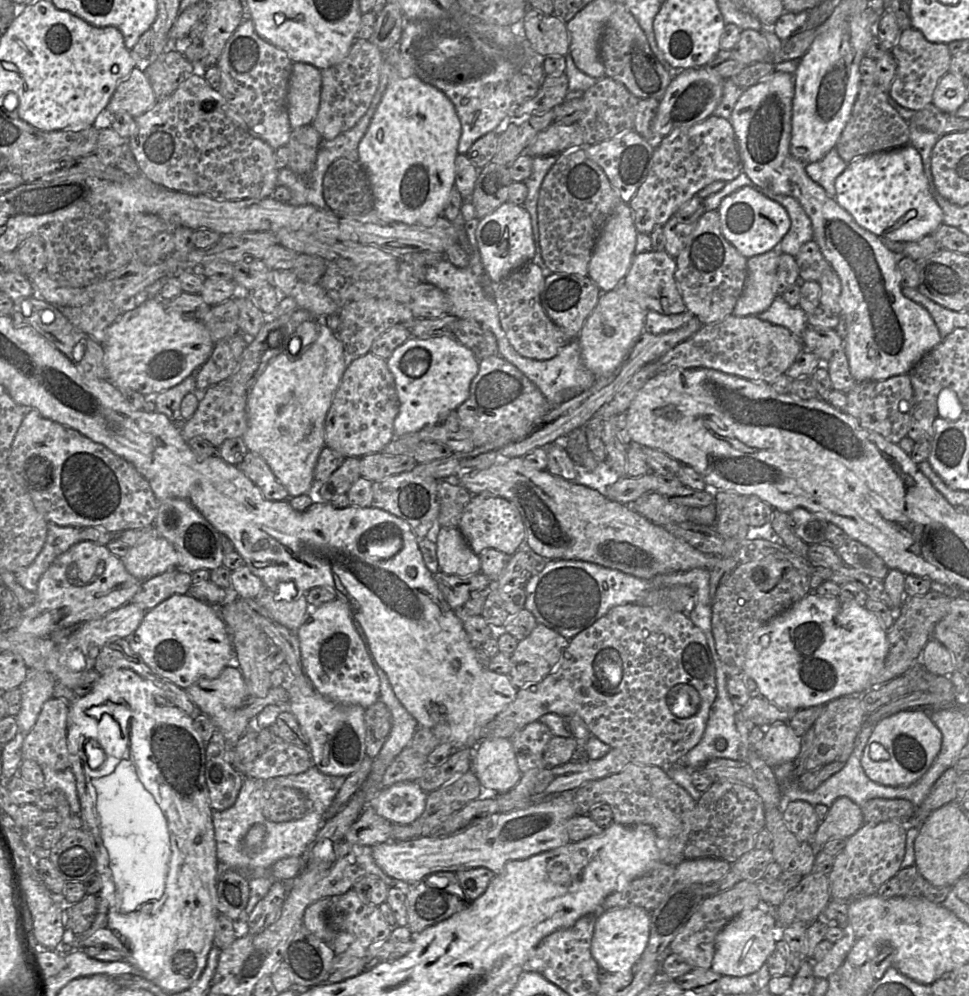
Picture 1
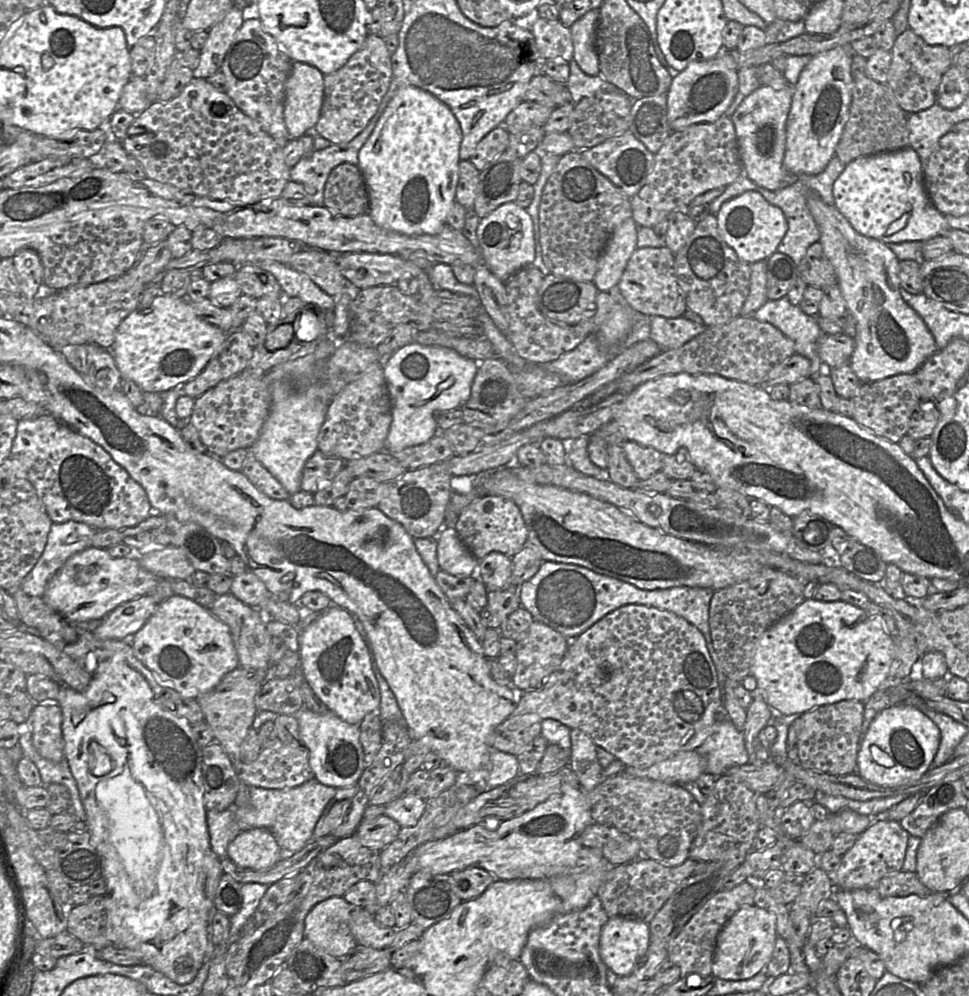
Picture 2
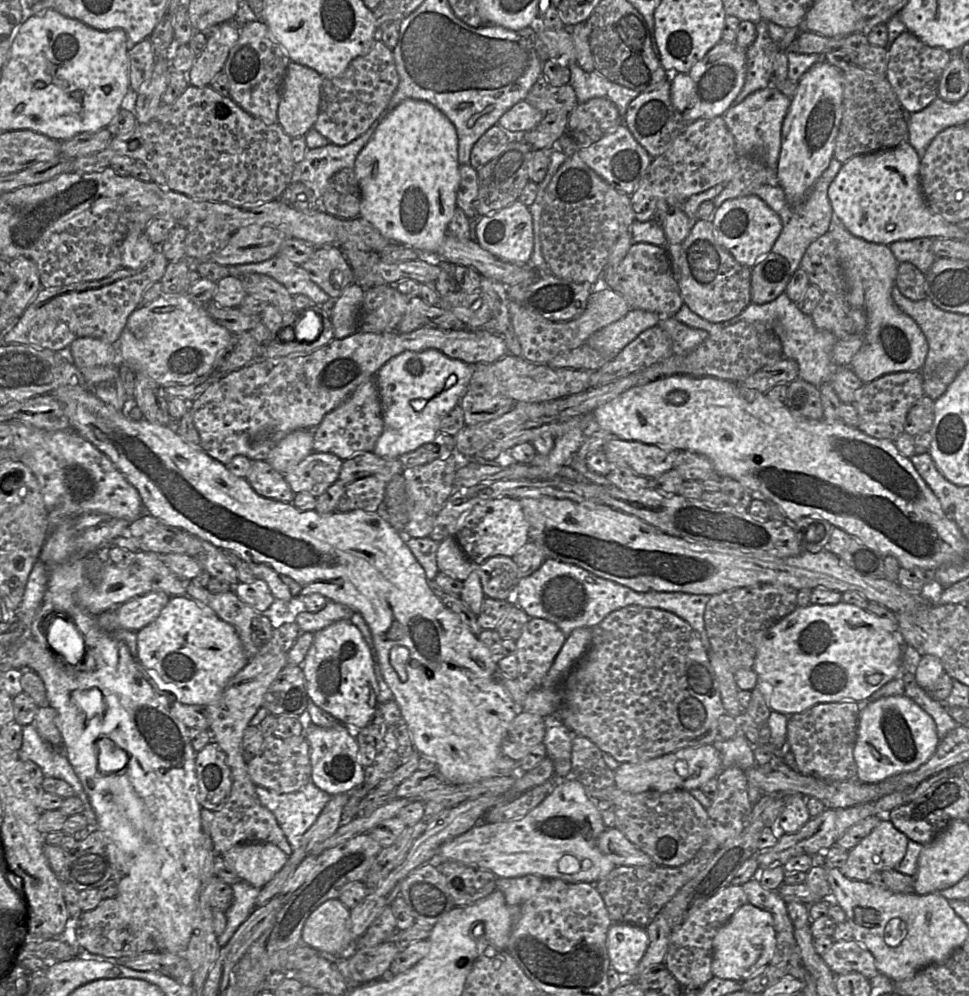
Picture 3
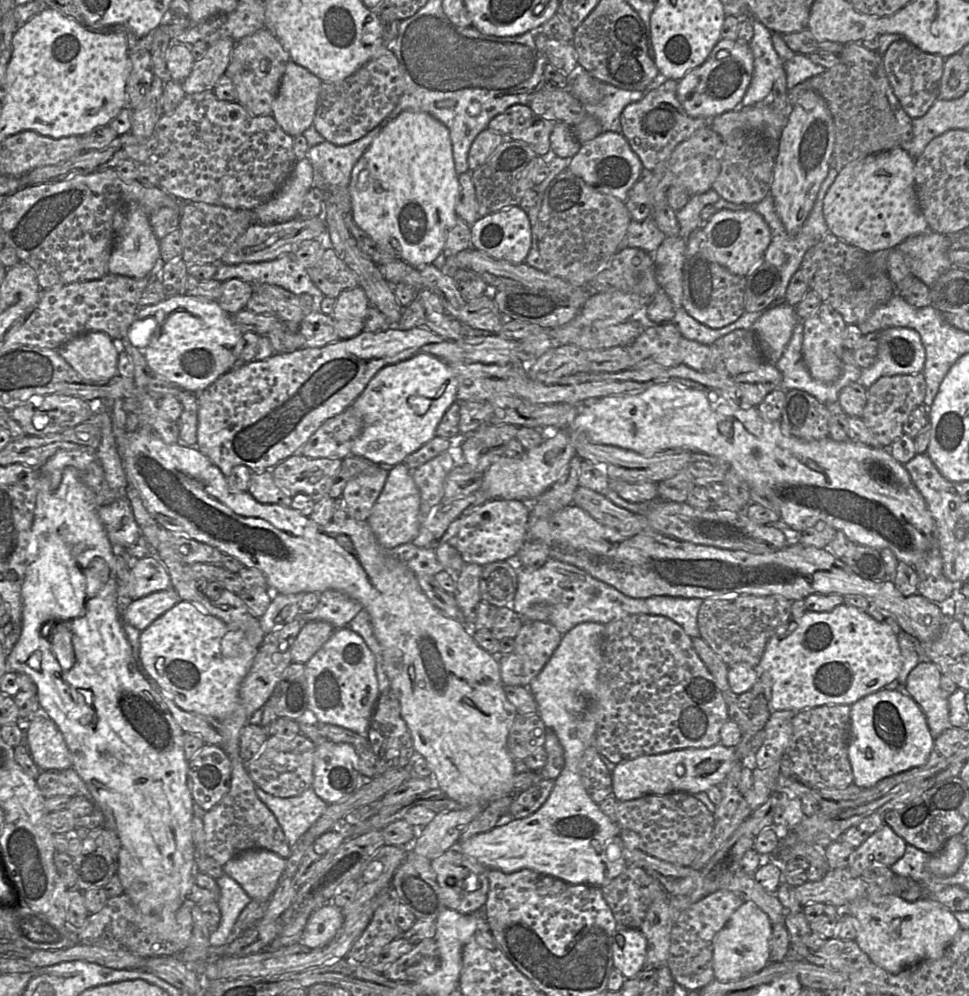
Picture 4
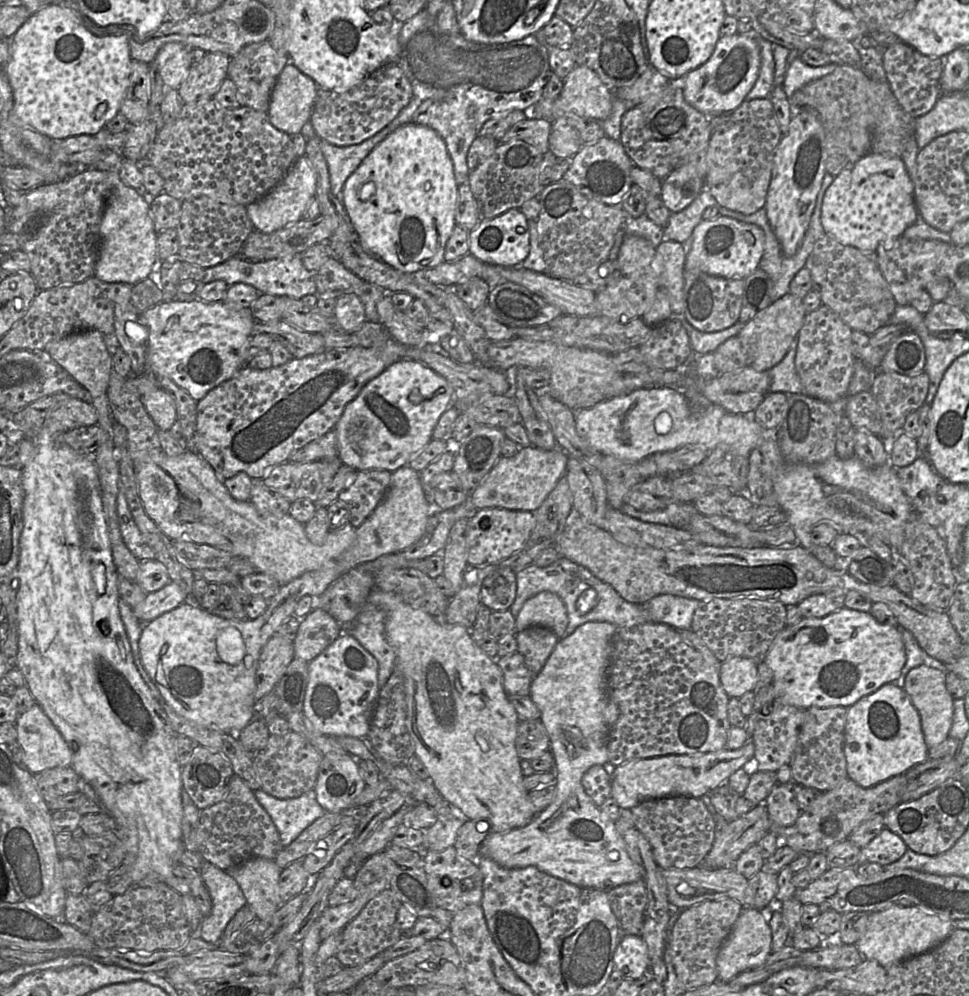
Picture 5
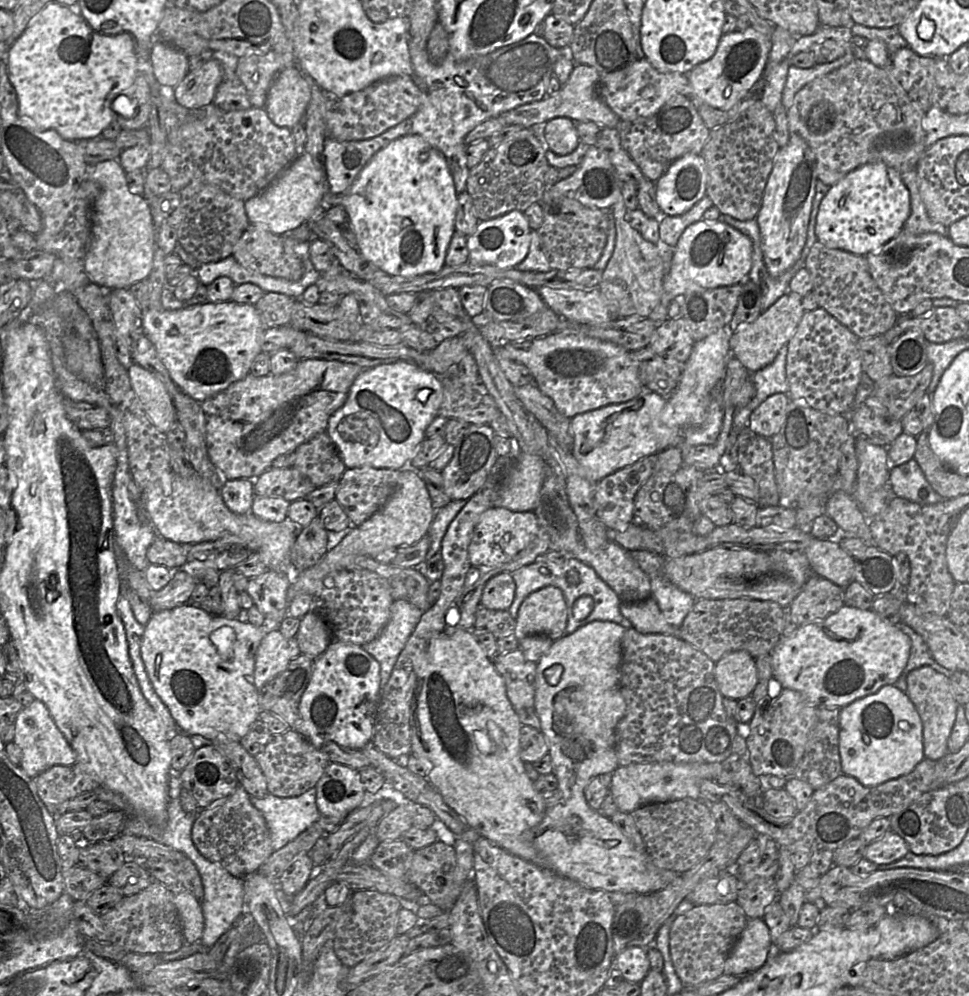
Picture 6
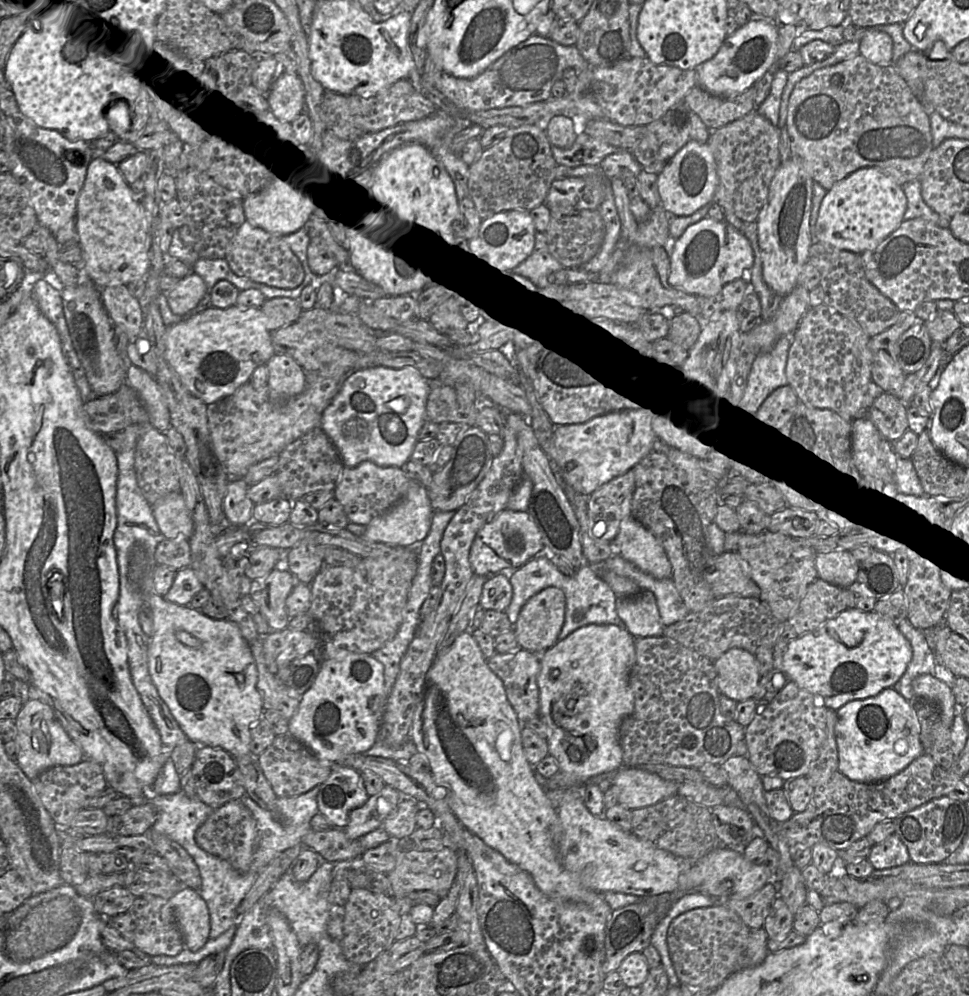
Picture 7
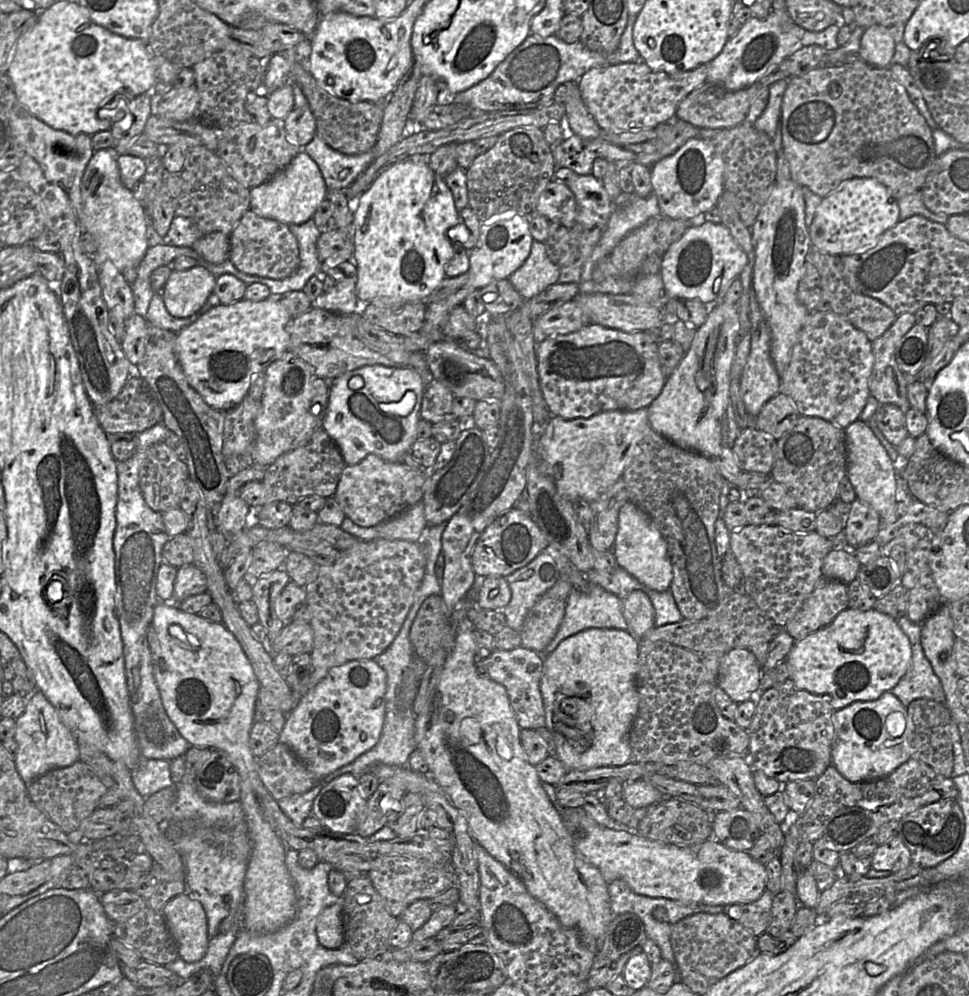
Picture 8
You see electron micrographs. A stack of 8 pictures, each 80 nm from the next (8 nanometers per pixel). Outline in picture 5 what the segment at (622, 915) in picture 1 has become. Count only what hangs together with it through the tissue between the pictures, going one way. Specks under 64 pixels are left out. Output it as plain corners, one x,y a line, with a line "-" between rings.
640,935
620,936
613,956
614,967
625,979
639,979
650,968
647,944

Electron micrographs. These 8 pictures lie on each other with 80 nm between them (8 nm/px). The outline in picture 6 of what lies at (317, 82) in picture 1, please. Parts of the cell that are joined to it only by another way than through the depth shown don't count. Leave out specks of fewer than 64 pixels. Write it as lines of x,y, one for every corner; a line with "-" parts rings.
298,66
283,68
267,94
264,109
270,120
291,129
302,118
311,99
310,86

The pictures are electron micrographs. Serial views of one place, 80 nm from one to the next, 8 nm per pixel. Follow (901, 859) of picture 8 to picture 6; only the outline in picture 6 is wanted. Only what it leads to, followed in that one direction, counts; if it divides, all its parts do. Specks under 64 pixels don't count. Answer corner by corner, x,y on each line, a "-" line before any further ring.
889,830
866,847
864,858
876,865
887,865
904,858
909,851
905,840

